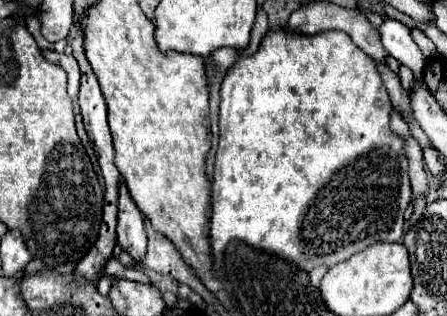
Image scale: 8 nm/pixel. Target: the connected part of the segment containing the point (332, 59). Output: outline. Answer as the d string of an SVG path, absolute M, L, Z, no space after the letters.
M275 29L267 33L261 41L257 53L249 57L239 57L235 65L227 71L221 83L221 103L219 103L219 149L215 157L215 177L211 185L211 223L209 223L209 239L211 239L211 255L219 277L225 277L223 257L225 249L231 241L241 241L251 249L271 253L289 261L293 267L303 271L313 271L319 265L333 267L341 261L347 261L351 255L367 249L373 243L395 243L403 237L405 219L403 213L411 203L411 187L407 177L407 157L403 153L403 139L397 137L389 129L389 113L391 101L383 87L383 81L375 69L375 63L351 41L351 37L343 31L323 31L315 37L305 35L289 35L283 29Z

